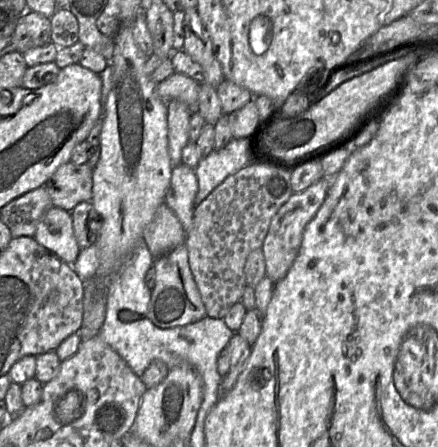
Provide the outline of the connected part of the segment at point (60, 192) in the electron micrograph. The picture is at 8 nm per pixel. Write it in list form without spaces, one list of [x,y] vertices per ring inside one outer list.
[[[71,161],[59,166],[47,187],[53,206],[72,211],[79,203],[91,201],[93,169],[86,163],[75,165]]]

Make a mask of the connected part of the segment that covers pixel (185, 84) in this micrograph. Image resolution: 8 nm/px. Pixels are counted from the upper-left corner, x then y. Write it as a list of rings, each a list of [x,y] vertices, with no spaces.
[[[174,72],[158,84],[157,92],[163,101],[179,100],[189,108],[191,113],[195,113],[198,111],[199,87],[199,81]]]

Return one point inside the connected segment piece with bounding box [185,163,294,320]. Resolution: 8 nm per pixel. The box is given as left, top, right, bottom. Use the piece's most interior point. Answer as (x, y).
(233, 220)

